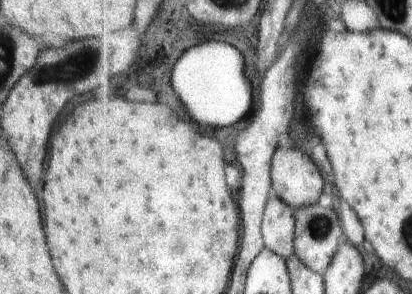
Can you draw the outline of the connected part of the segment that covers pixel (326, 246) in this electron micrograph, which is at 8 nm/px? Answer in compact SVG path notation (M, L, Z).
M319 203L297 211L296 255L322 274L328 272L340 251L344 222L338 211Z

